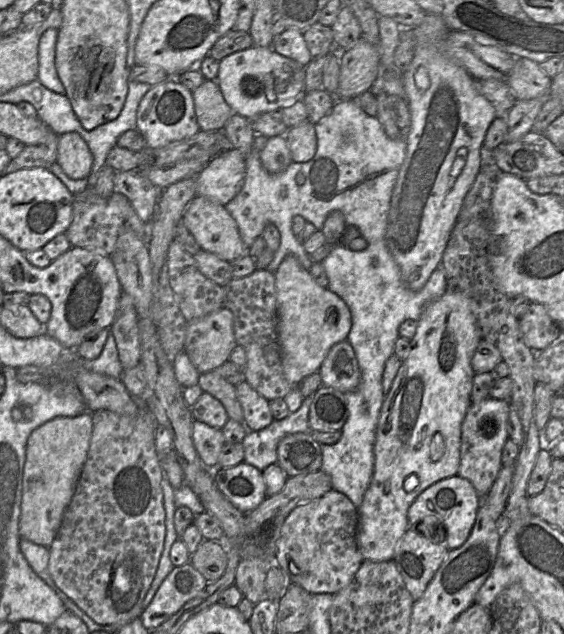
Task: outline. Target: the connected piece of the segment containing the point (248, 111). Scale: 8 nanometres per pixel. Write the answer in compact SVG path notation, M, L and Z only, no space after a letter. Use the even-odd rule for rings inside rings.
M253 45L220 60L216 82L234 113L253 121L261 114L279 111L289 103L301 99L306 92L305 78L306 66L278 54L272 47Z

